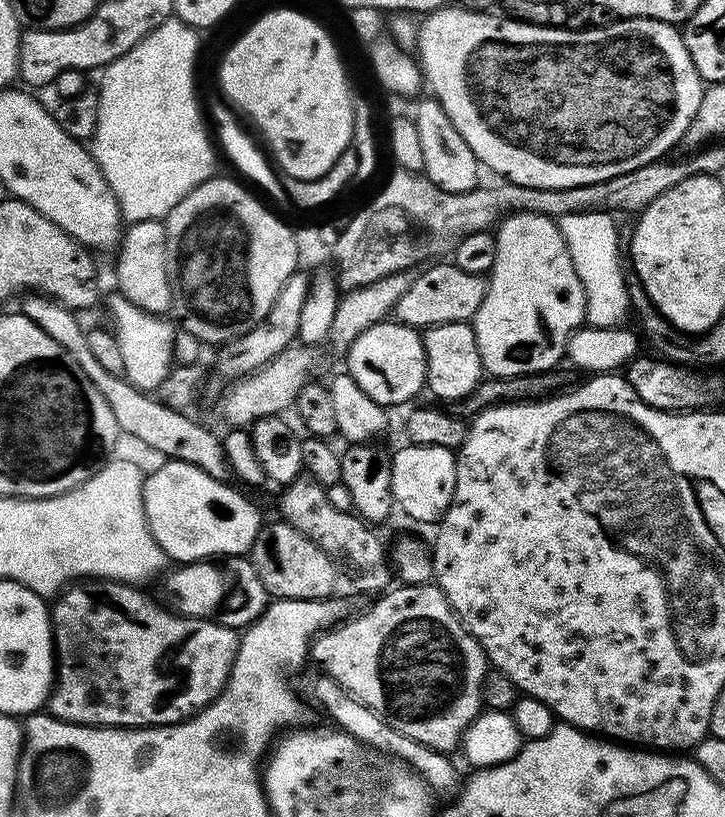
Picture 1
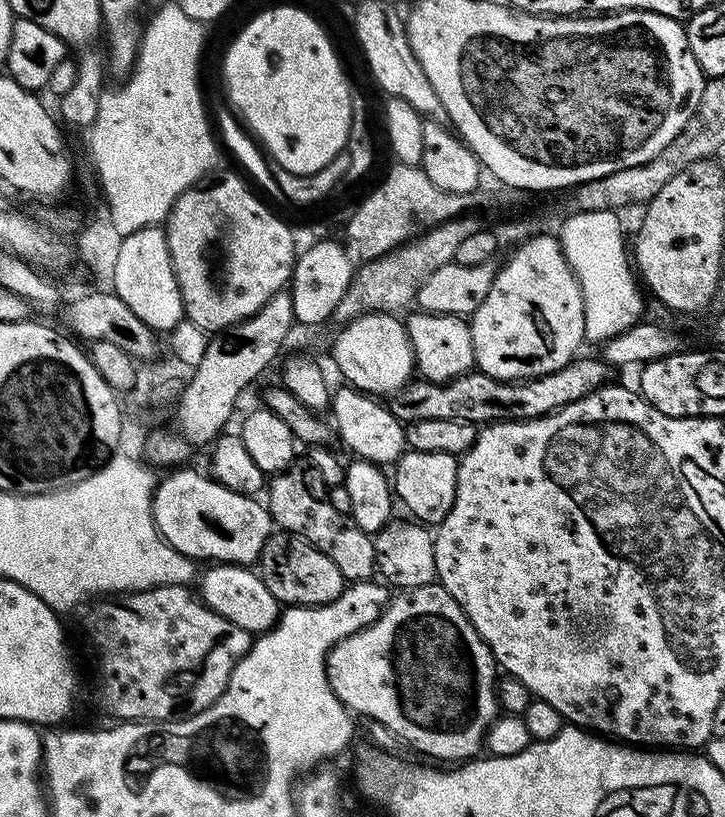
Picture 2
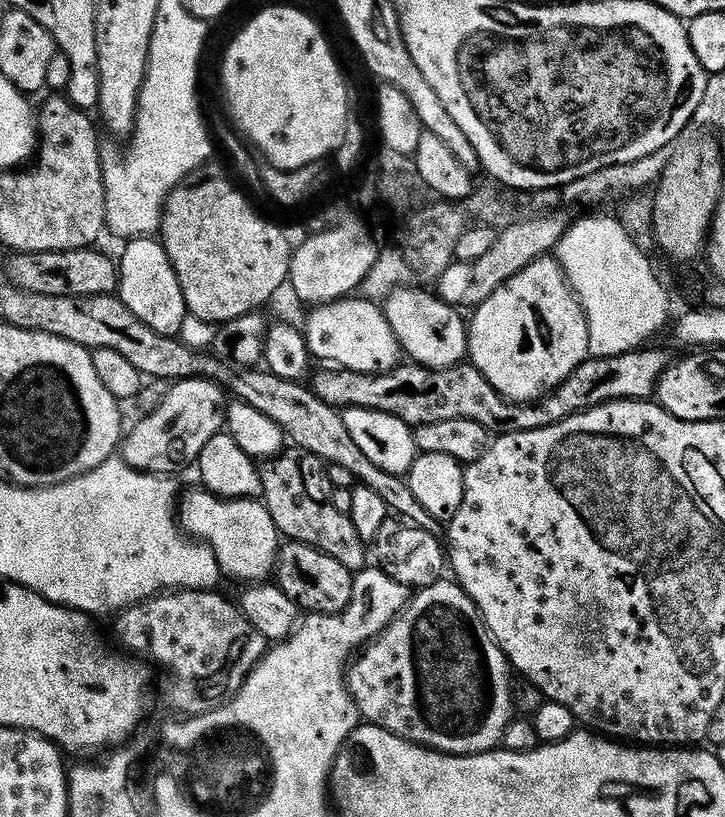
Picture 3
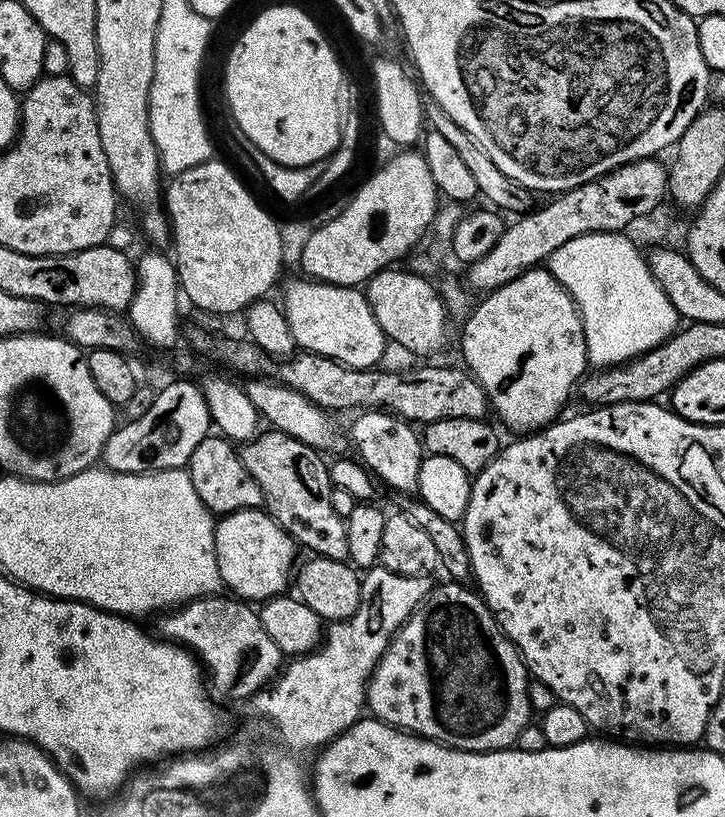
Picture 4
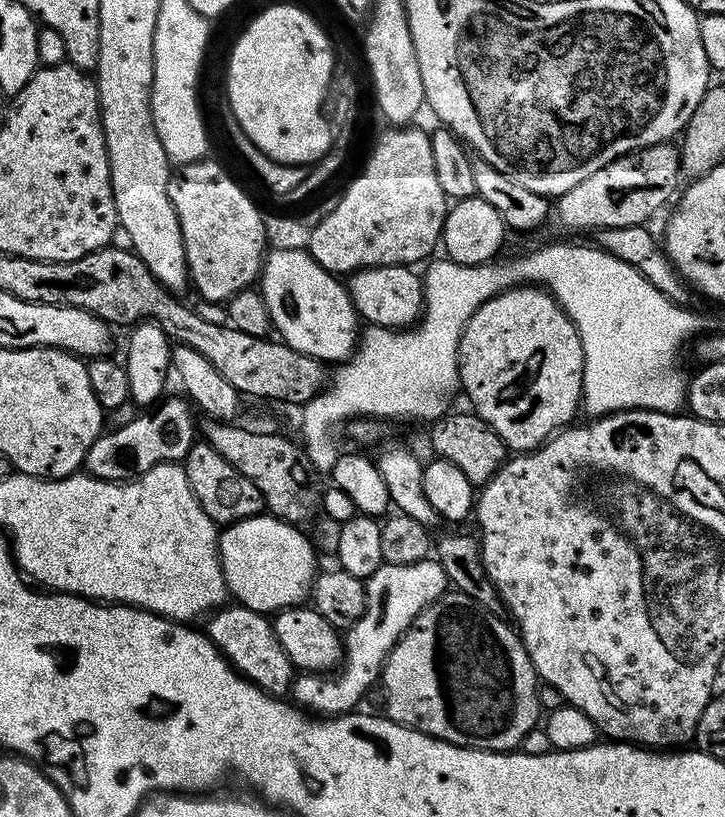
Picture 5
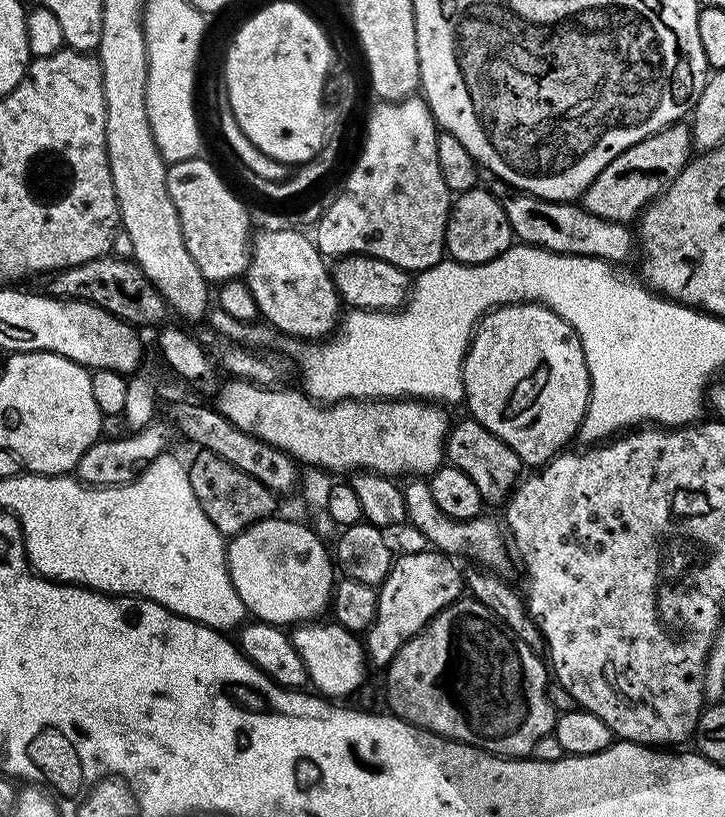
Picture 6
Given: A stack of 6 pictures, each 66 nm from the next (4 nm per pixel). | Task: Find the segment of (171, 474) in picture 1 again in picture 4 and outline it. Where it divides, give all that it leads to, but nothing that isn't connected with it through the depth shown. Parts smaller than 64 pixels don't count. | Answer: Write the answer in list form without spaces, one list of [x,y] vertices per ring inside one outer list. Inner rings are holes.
[[[260,508],[232,512],[216,524],[216,557],[223,587],[245,602],[281,595],[293,579],[296,552],[298,545],[292,536]]]

